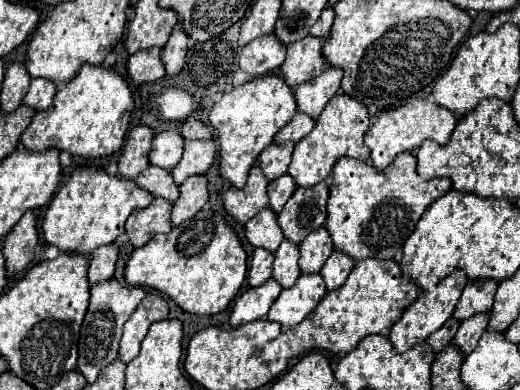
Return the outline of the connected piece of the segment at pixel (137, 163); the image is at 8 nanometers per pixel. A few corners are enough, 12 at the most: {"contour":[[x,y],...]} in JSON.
{"contour":[[145,125],[127,133],[119,175],[135,179],[149,163],[153,131]]}

